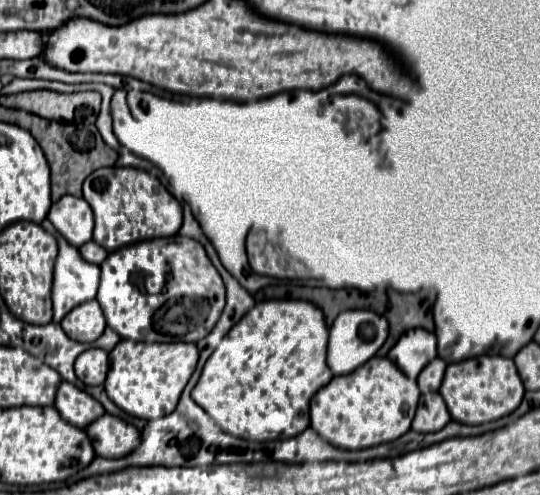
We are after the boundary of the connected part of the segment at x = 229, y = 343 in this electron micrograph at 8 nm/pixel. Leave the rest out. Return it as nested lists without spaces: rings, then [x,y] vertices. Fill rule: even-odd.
[[[266,300],[256,304],[250,312],[246,312],[246,316],[230,330],[230,334],[226,334],[226,338],[222,338],[218,350],[214,350],[214,354],[208,358],[198,384],[192,390],[192,400],[204,408],[210,418],[214,418],[214,422],[228,434],[238,436],[238,438],[248,438],[248,440],[278,440],[278,438],[290,438],[294,434],[300,434],[302,430],[306,430],[310,426],[310,418],[308,418],[308,404],[310,398],[332,380],[332,372],[326,364],[326,346],[328,346],[328,330],[324,326],[324,314],[318,306],[314,306],[312,302],[304,302],[304,300]]]

